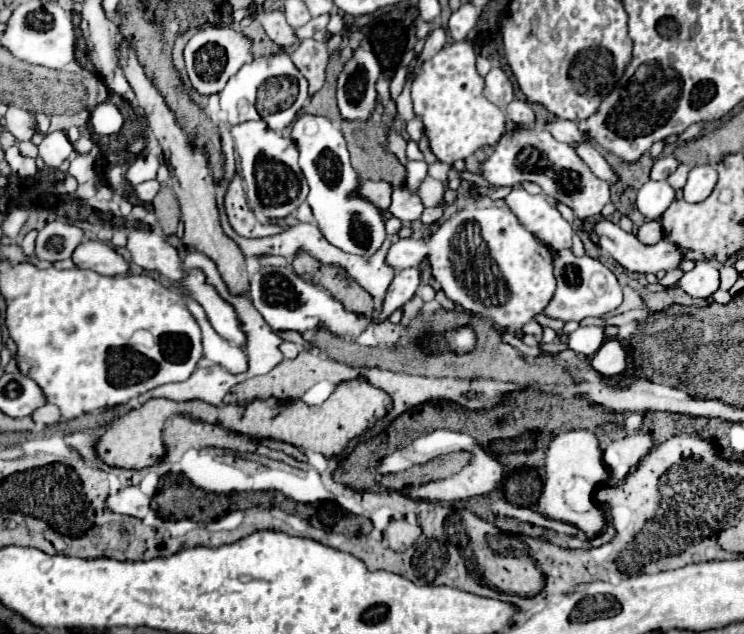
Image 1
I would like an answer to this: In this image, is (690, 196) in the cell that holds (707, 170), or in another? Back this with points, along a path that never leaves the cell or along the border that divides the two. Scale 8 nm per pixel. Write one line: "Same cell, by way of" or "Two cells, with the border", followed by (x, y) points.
Same cell, by way of (709, 181)

